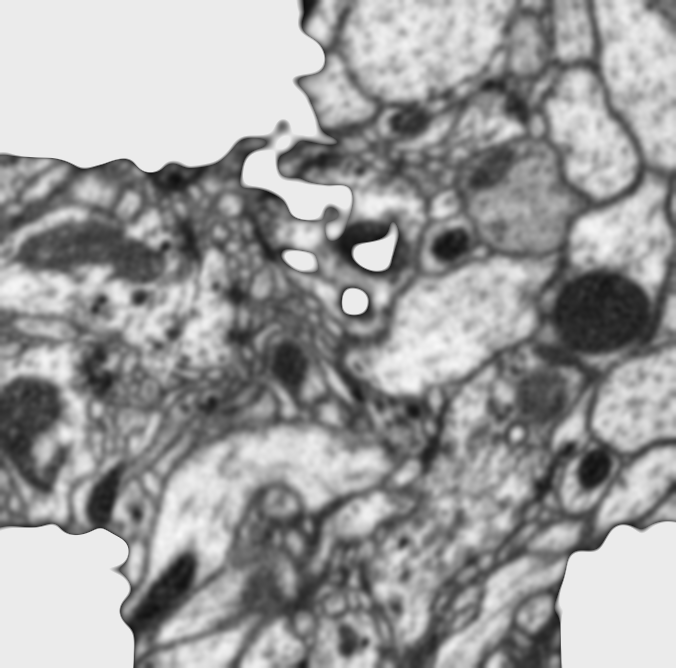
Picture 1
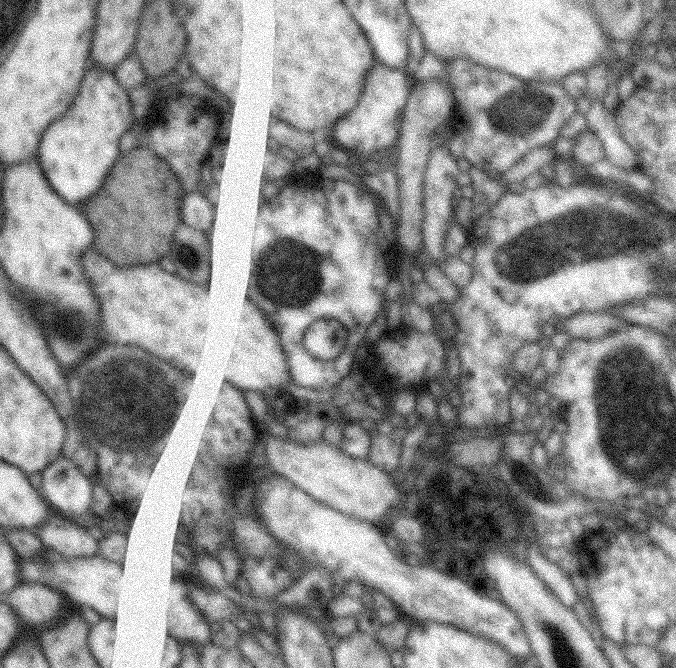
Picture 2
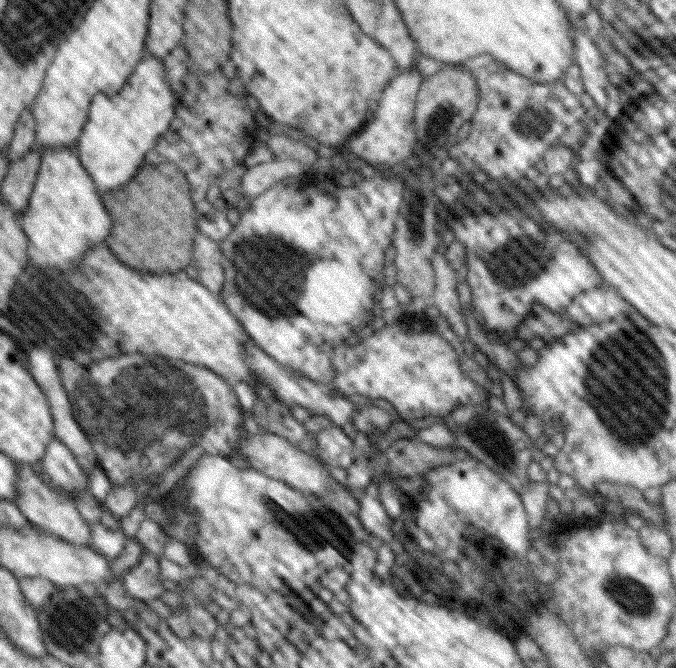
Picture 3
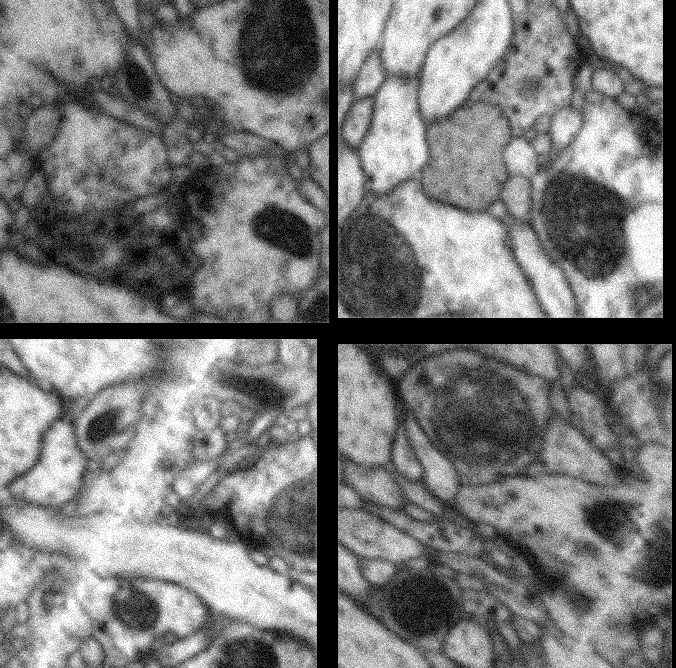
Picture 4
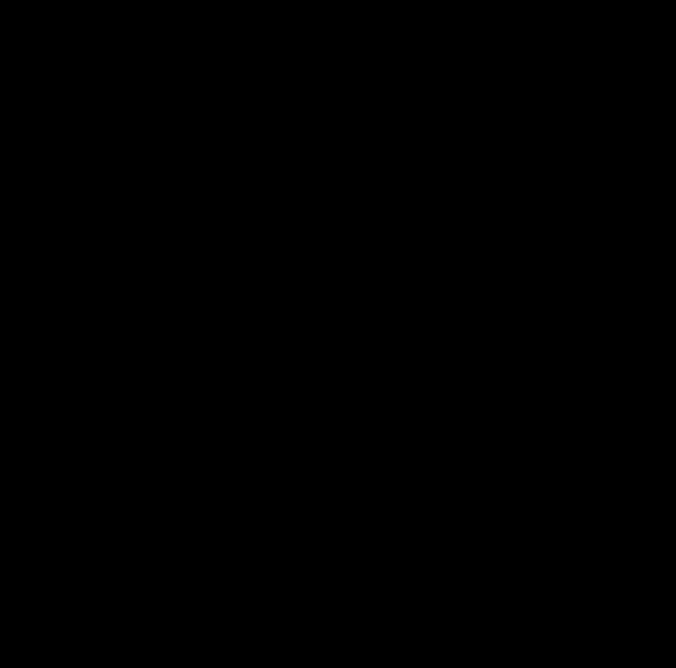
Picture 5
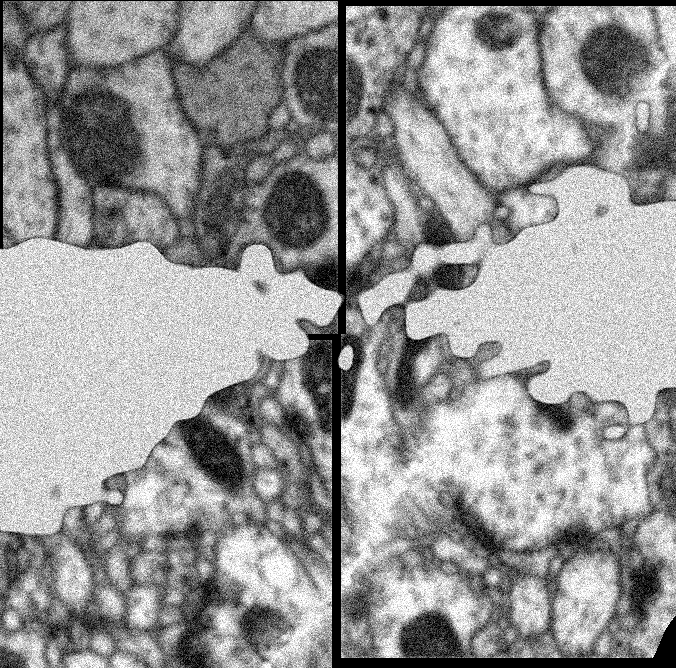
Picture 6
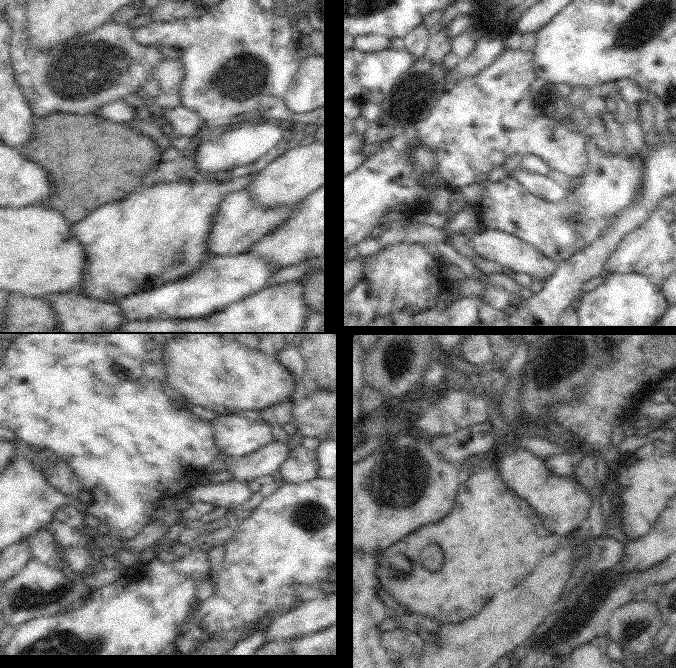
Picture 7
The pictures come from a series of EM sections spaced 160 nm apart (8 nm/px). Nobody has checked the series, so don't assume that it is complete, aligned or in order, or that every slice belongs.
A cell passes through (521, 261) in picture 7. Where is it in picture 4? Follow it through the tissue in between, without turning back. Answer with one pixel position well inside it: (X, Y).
(440, 480)

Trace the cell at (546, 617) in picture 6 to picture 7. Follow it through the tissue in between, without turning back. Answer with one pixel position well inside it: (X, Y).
(239, 436)

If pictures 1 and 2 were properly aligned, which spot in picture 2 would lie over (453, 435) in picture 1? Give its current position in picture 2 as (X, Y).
(253, 442)

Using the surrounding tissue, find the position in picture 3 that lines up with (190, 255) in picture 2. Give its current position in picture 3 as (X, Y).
(220, 266)

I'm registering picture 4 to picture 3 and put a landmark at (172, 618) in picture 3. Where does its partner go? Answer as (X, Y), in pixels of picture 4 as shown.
(520, 613)

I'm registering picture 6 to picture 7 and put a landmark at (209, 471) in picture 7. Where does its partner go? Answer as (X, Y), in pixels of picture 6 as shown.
(489, 549)

